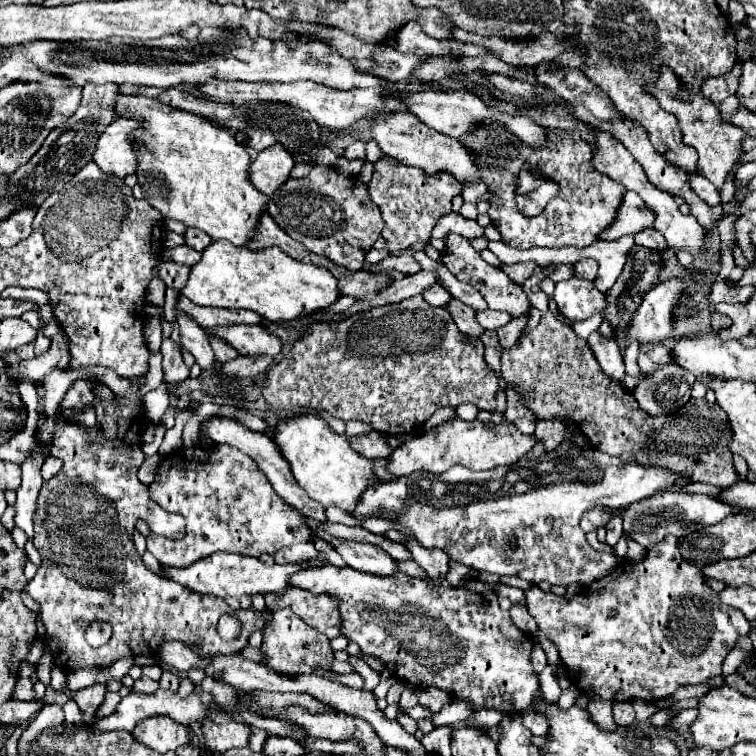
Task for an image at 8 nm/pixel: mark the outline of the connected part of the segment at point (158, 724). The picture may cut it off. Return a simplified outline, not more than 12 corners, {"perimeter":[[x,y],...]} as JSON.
{"perimeter":[[144,718],[132,734],[158,752],[190,744],[188,726]]}

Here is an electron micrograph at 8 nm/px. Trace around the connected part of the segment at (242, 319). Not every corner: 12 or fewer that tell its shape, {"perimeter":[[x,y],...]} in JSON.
{"perimeter":[[178,296],[176,312],[200,326],[258,324],[250,310],[210,308]]}

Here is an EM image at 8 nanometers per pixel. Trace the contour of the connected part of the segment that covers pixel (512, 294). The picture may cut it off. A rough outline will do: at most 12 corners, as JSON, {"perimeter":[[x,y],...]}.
{"perimeter":[[460,234],[444,238],[442,262],[474,286],[490,310],[528,314],[530,300],[506,272]]}

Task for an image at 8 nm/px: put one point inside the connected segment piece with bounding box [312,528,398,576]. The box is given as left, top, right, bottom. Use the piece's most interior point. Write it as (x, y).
(366, 558)

